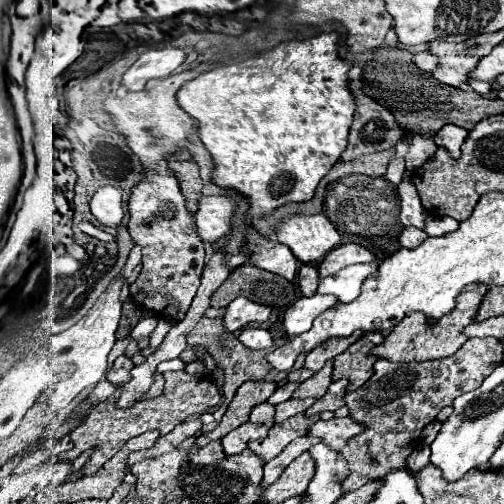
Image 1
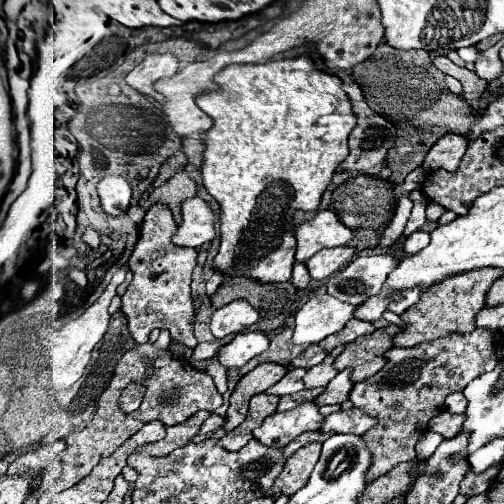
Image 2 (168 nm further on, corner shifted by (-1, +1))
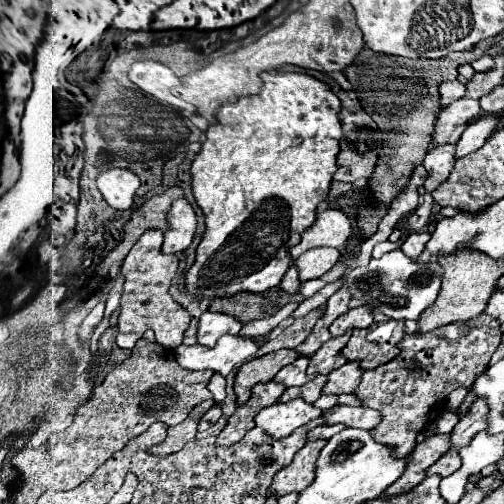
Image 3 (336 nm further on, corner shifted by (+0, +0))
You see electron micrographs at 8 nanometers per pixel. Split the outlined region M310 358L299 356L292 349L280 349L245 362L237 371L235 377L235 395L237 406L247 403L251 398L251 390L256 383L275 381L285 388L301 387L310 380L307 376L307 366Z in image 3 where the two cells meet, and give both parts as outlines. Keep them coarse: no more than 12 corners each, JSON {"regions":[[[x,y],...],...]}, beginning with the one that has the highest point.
{"regions":[[[280,349],[245,362],[235,377],[237,406],[247,403],[256,383],[272,381],[299,358]],[[300,356],[273,378],[285,388],[301,387],[310,380],[310,358]]]}

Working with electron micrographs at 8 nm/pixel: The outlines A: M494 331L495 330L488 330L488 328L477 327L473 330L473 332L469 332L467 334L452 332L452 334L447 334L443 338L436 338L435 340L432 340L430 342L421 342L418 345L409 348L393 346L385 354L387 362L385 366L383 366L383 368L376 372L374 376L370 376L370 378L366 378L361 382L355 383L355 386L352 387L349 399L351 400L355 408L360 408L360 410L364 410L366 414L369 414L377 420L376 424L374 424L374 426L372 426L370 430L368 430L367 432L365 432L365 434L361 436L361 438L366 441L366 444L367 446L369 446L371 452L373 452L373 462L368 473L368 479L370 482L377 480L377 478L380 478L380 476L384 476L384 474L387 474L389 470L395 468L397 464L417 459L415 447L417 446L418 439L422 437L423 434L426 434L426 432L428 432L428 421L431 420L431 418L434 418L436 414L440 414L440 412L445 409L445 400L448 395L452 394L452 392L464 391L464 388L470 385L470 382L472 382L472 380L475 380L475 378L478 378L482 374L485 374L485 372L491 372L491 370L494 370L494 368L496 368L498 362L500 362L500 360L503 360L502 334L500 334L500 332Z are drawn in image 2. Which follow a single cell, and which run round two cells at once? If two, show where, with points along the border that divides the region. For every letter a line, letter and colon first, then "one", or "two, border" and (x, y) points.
A: one

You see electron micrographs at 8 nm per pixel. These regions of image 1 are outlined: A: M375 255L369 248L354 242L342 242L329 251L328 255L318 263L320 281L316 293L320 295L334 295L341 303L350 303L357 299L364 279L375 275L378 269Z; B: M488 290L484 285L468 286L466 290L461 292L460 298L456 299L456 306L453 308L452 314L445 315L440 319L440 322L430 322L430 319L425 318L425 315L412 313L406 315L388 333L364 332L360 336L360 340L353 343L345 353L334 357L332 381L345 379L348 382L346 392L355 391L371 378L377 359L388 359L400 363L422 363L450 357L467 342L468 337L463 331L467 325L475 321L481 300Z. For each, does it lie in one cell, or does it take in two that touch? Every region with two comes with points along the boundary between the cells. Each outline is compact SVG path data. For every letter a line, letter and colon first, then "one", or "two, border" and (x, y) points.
A: two, border (375, 262), (354, 263), (345, 266), (332, 275), (320, 278)
B: two, border (385, 333), (383, 339), (369, 352), (377, 358)

